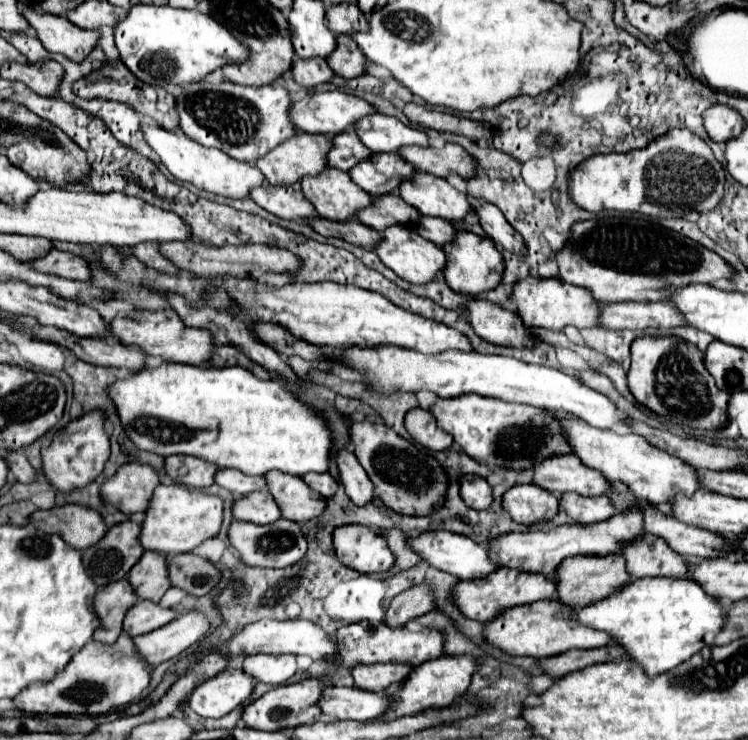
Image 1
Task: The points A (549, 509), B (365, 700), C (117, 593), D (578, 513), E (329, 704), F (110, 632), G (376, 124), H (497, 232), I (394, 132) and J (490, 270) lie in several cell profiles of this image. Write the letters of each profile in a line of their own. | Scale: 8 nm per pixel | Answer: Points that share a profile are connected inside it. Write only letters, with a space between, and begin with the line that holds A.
A
B E
C F
D
G I
H
J

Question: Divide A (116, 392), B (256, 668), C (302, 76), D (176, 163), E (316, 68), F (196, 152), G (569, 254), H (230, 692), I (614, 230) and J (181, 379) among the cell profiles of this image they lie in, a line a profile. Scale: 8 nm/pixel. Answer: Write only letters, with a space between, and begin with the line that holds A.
A J
B
C E
D F
G I
H

